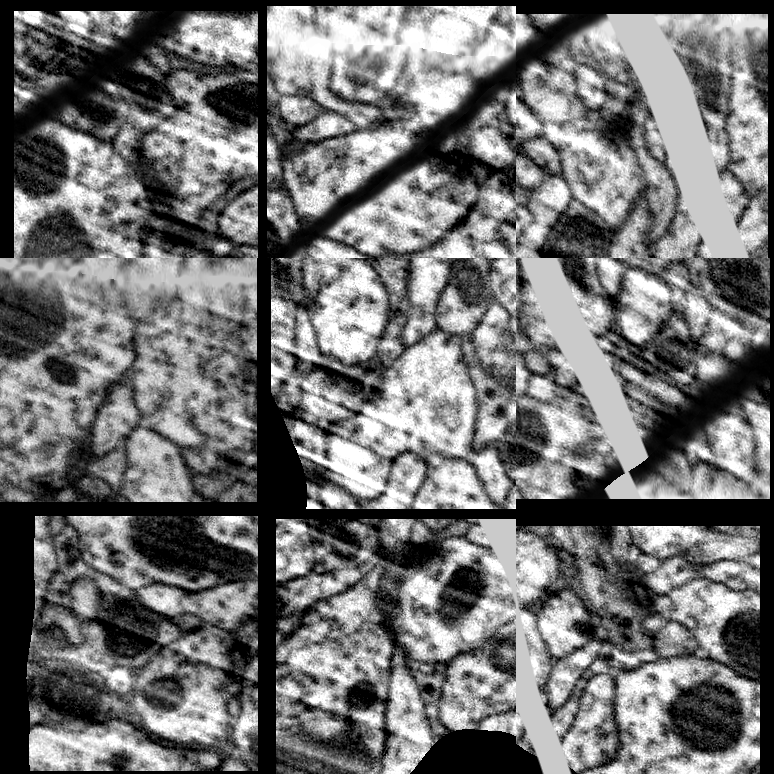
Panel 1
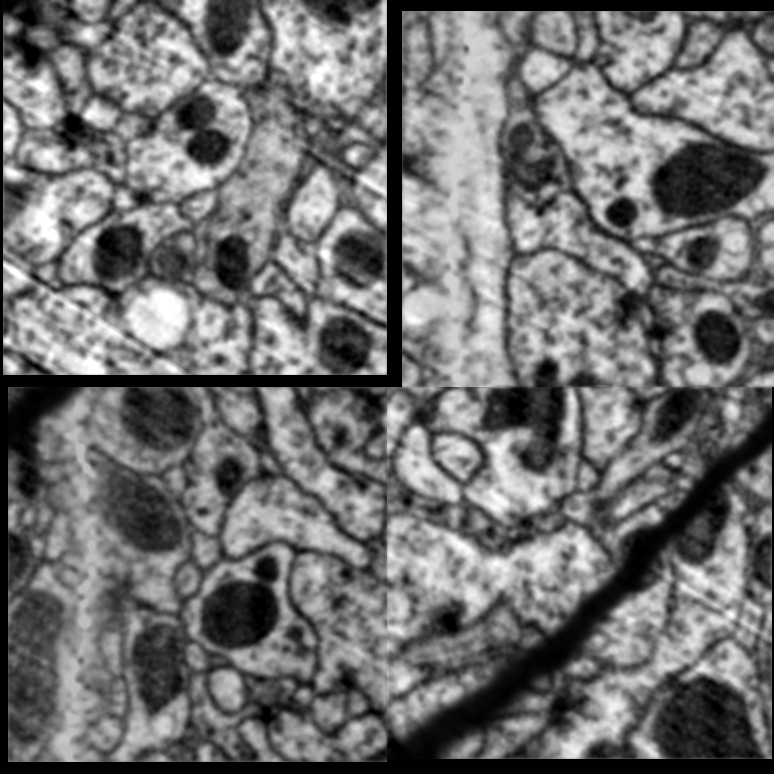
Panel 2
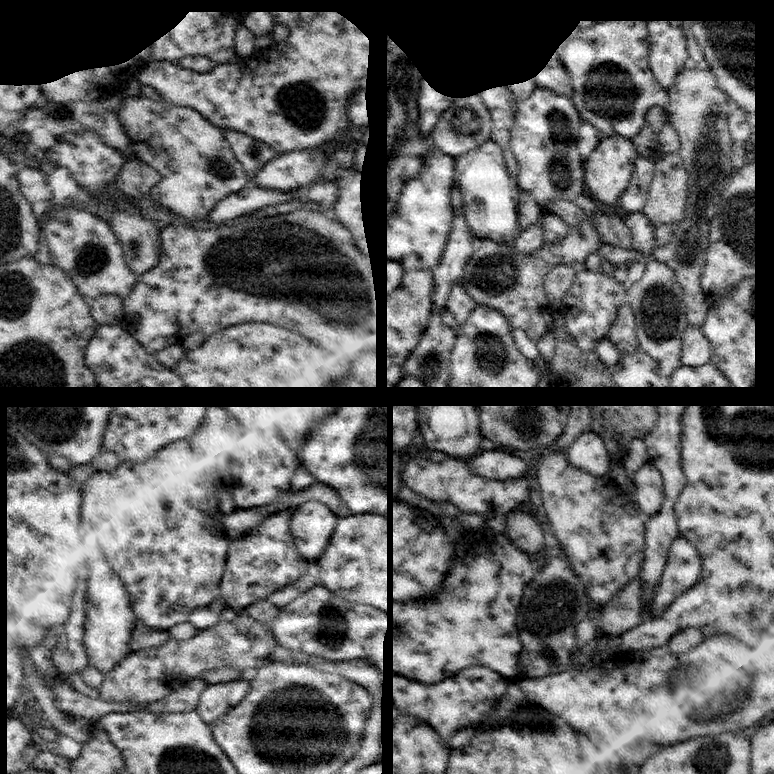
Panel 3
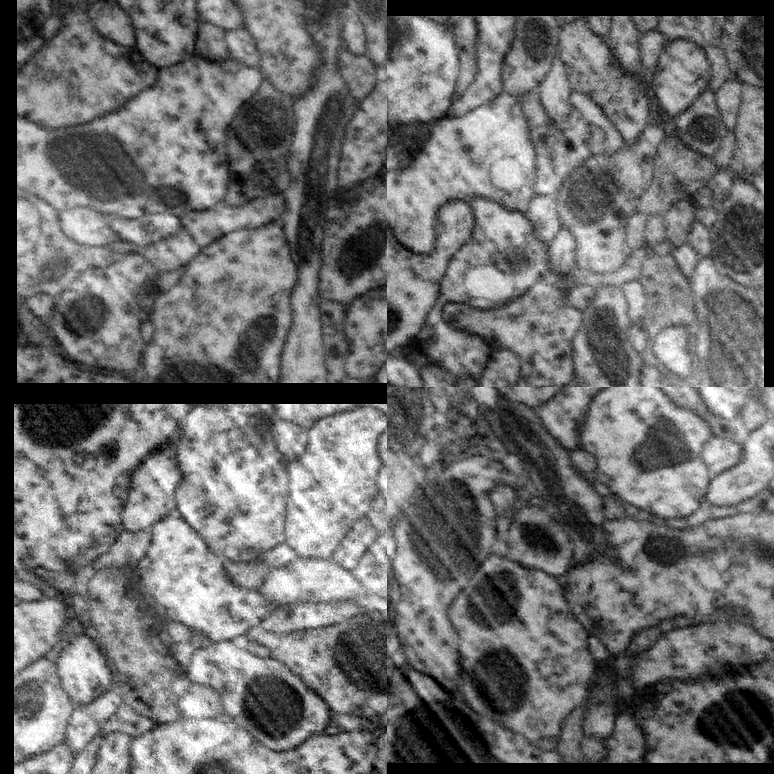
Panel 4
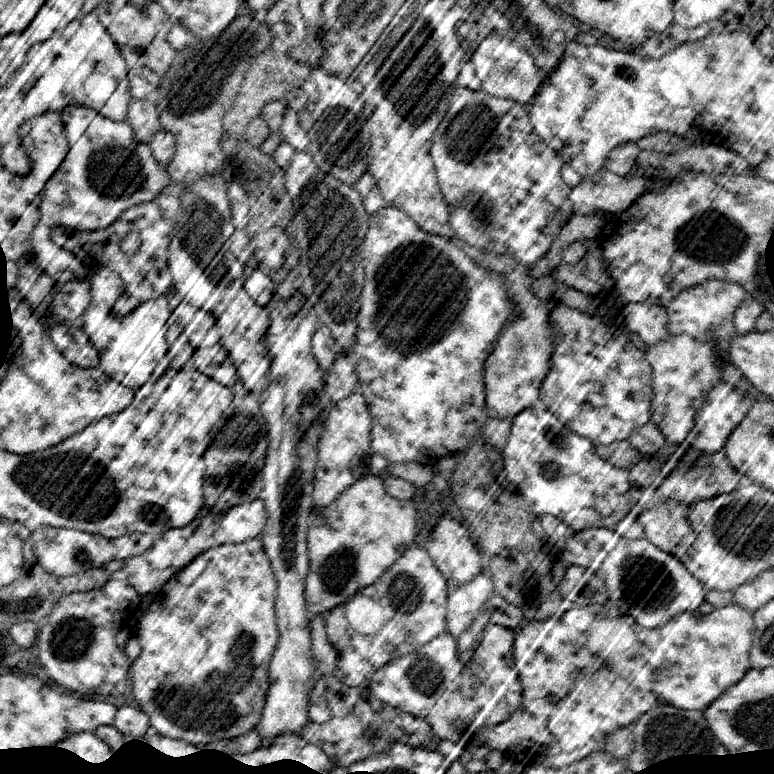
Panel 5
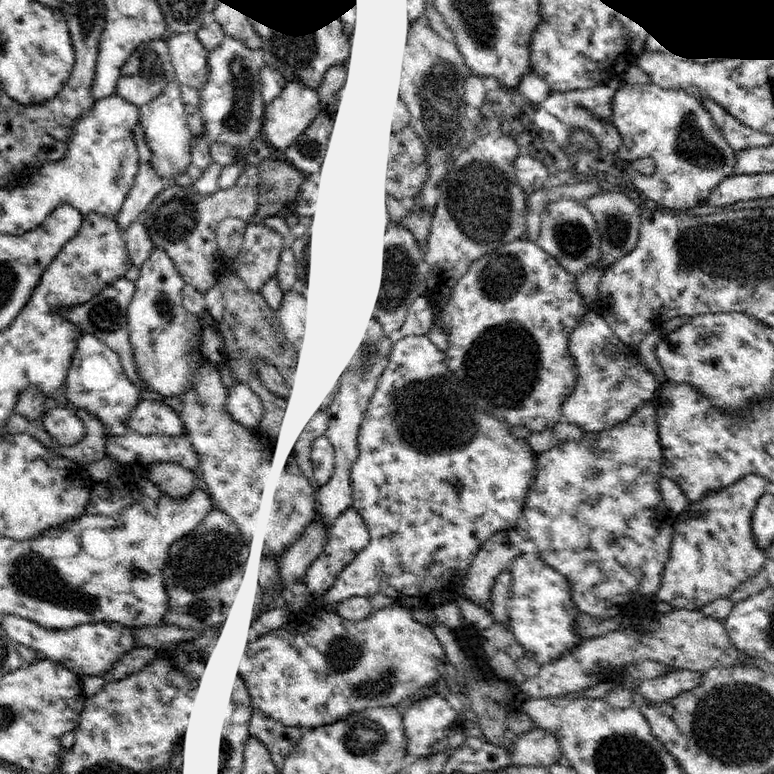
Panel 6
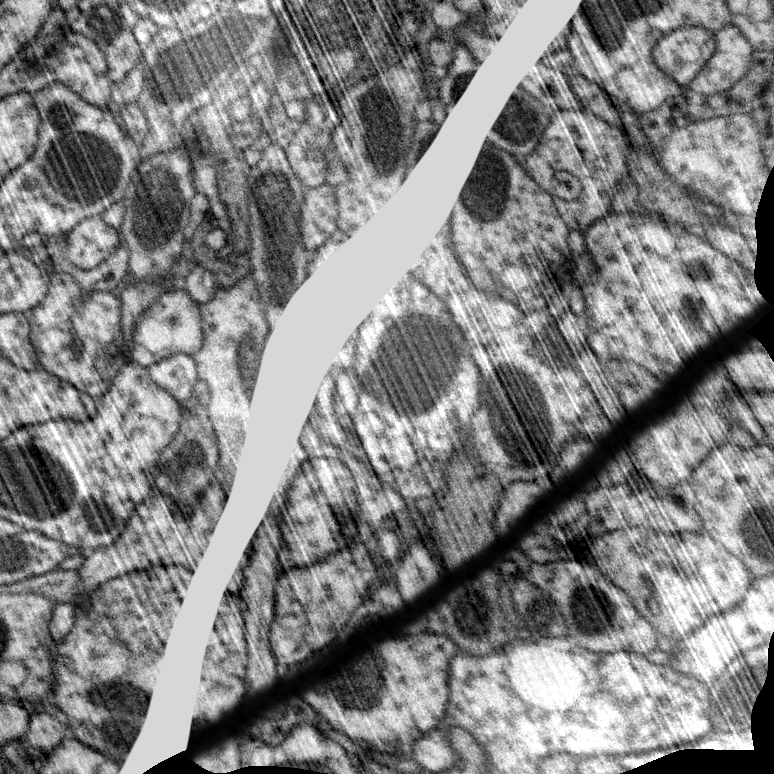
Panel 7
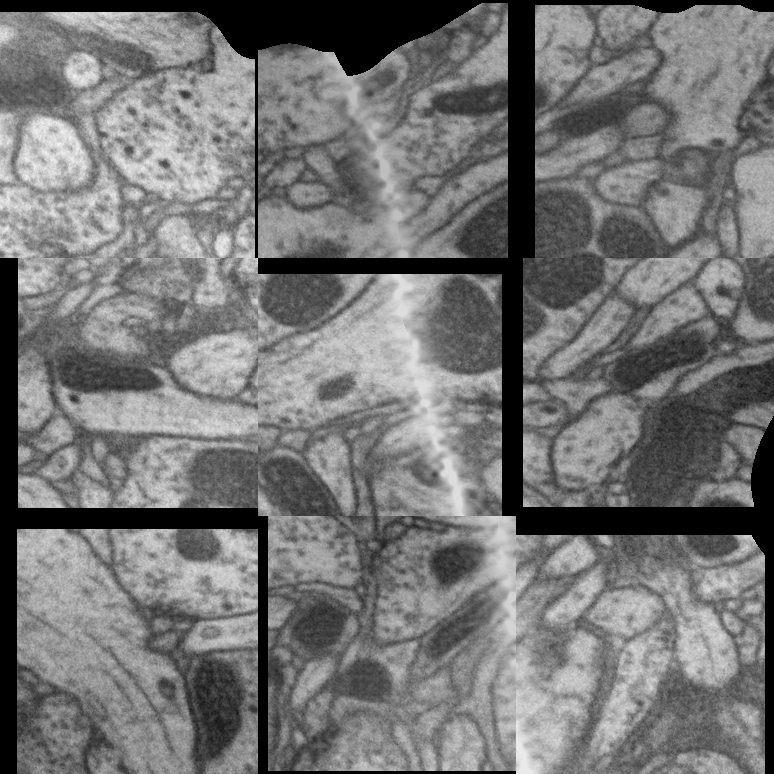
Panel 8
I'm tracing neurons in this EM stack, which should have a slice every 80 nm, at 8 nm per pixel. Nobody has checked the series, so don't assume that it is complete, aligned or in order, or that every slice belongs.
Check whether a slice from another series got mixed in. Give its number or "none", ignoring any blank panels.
8

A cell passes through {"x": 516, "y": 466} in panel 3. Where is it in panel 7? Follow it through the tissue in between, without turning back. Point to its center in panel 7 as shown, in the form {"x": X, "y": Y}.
{"x": 175, "y": 322}

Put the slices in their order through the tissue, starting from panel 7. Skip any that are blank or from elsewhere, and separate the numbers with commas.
7, 2, 5, 4, 1, 6, 3

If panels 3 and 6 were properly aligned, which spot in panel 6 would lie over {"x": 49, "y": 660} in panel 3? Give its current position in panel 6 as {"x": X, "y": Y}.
{"x": 478, "y": 645}

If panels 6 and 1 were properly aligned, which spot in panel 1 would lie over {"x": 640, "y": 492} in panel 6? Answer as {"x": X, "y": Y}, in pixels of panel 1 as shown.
{"x": 229, "y": 344}

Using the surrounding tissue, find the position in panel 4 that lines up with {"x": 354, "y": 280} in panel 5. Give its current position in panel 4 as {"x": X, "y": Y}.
{"x": 750, "y": 380}

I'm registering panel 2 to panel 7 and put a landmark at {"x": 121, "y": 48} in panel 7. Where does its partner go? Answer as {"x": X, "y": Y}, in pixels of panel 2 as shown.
{"x": 206, "y": 495}

